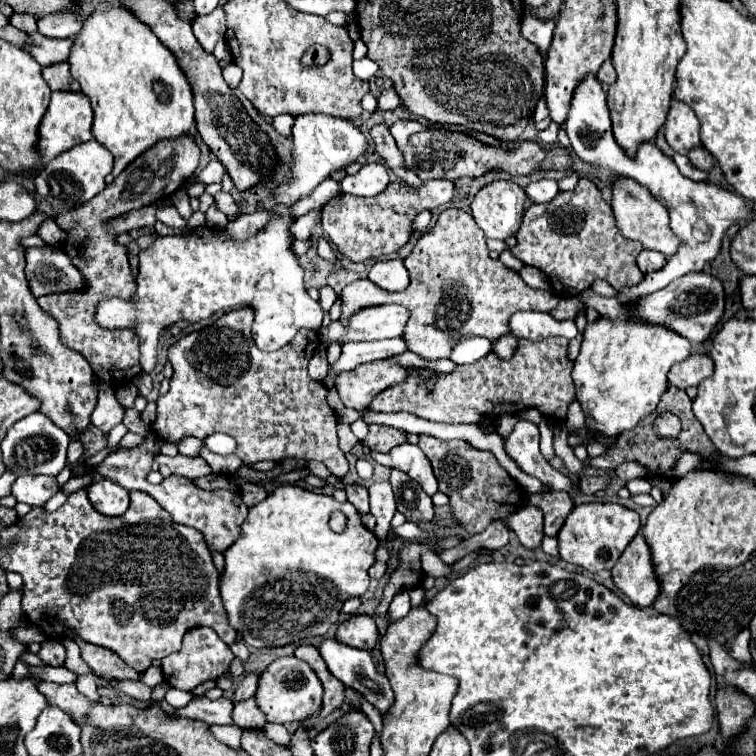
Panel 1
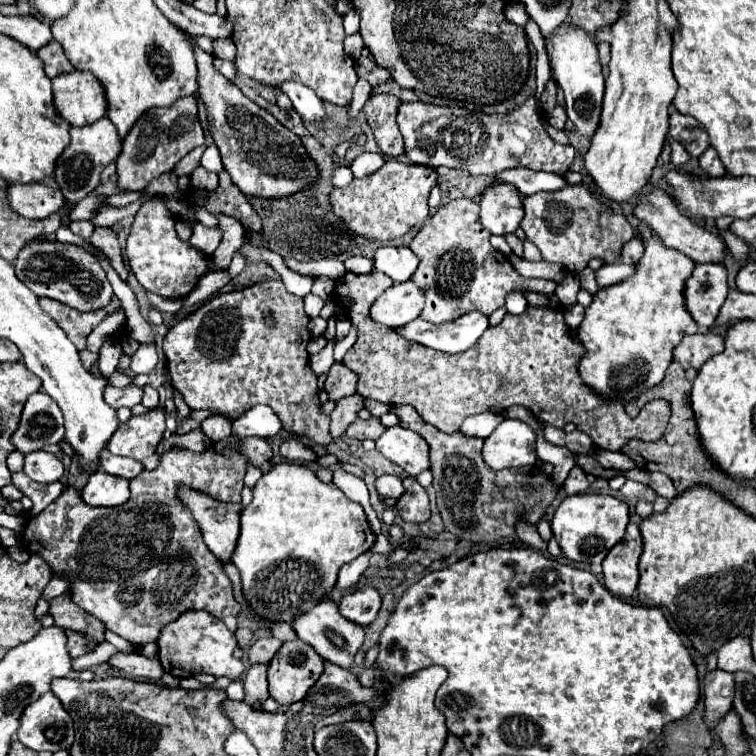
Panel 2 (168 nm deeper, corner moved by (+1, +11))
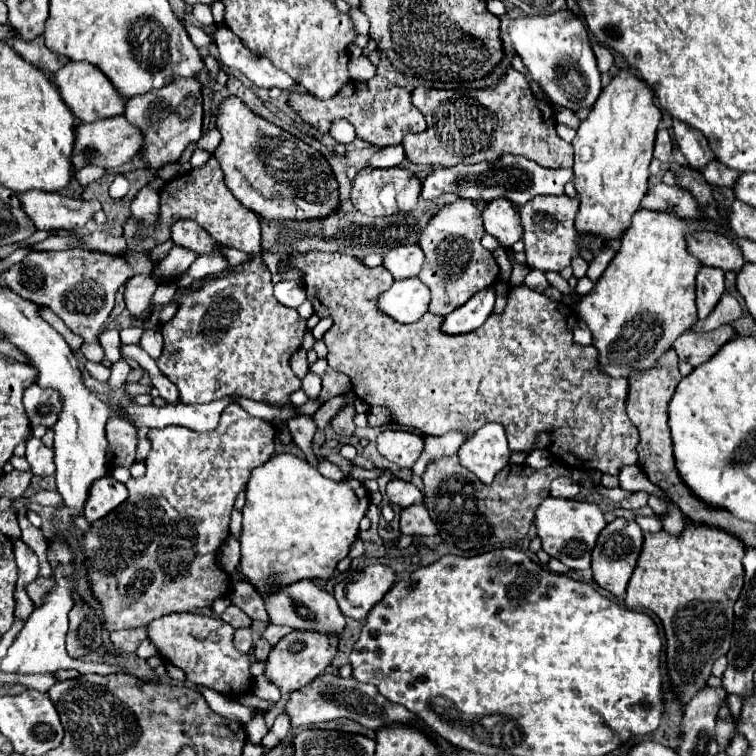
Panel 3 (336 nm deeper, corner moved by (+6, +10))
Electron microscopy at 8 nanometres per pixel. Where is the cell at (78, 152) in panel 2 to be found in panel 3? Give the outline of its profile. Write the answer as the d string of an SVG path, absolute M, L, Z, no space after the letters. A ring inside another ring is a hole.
M112 116L108 120L78 124L78 126L74 126L74 136L76 136L76 140L74 140L72 156L70 156L74 172L80 172L84 166L90 166L90 164L102 166L106 170L118 168L118 166L130 162L142 146L142 134L138 132L136 126L128 124L124 116Z

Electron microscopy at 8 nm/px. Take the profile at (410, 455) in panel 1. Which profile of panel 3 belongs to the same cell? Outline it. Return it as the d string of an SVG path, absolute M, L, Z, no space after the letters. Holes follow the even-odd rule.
M384 430L376 442L378 452L402 468L412 468L424 450L422 436L406 430Z

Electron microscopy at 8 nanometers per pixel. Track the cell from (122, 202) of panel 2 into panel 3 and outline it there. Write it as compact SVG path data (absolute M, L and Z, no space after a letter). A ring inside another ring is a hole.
M28 190L28 194L18 194L18 198L38 230L76 232L94 212L102 209L98 200L80 202L74 198L64 198L62 194L44 194L42 190Z

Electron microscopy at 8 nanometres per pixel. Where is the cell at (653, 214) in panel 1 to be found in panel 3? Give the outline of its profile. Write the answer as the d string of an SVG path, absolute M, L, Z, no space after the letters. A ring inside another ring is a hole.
M710 230L686 234L686 246L688 252L696 256L702 266L714 266L720 270L734 272L738 272L744 266L738 246L730 238L714 234Z

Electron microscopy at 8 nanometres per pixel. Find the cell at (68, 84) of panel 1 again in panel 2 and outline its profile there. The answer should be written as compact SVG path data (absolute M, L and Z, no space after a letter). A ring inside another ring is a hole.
M49 41L49 45L43 45L37 51L37 57L43 61L45 65L45 73L47 77L57 77L61 73L69 73L73 71L73 65L69 63L69 59L65 57L61 45L57 45L57 41Z

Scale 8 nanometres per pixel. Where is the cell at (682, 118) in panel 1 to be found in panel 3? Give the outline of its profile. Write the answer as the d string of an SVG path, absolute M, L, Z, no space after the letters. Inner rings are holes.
M672 120L672 132L680 152L694 170L704 168L710 160L714 160L714 154L708 148L708 140L704 138L704 134L700 134L700 130L694 130L686 122Z

